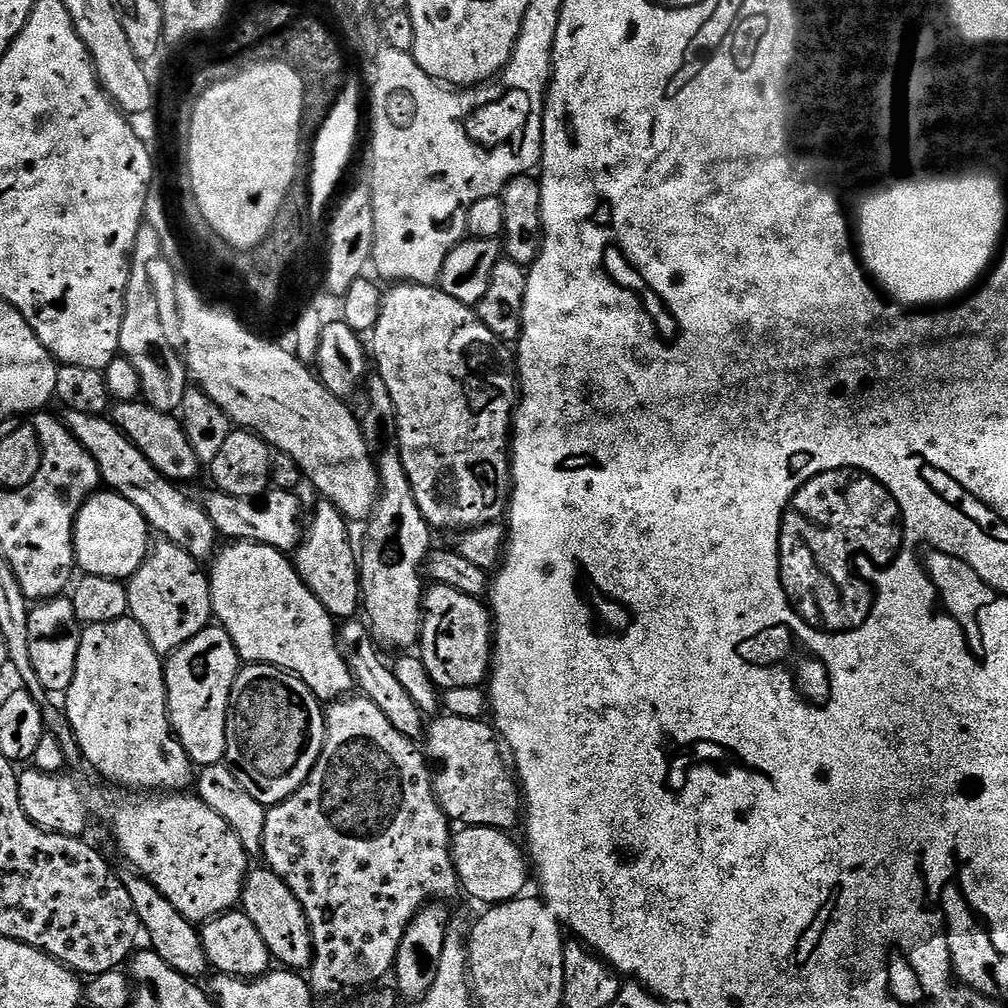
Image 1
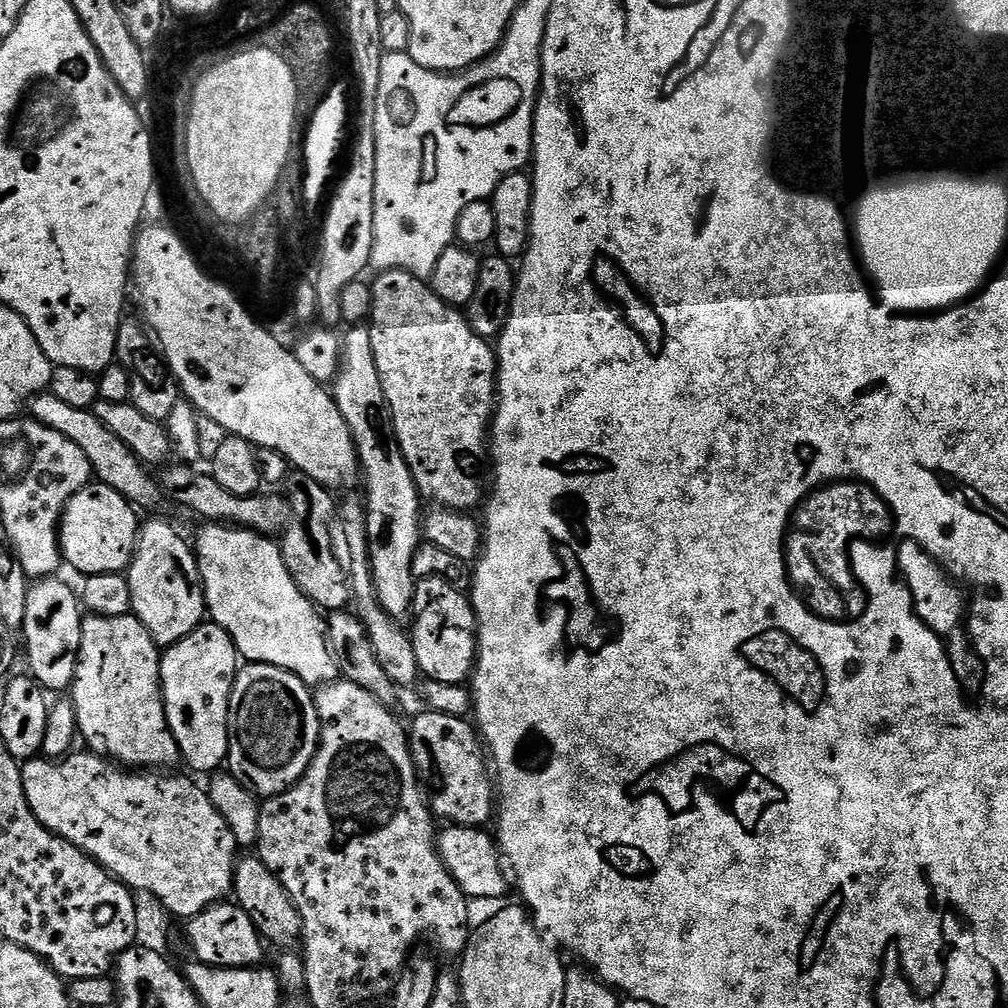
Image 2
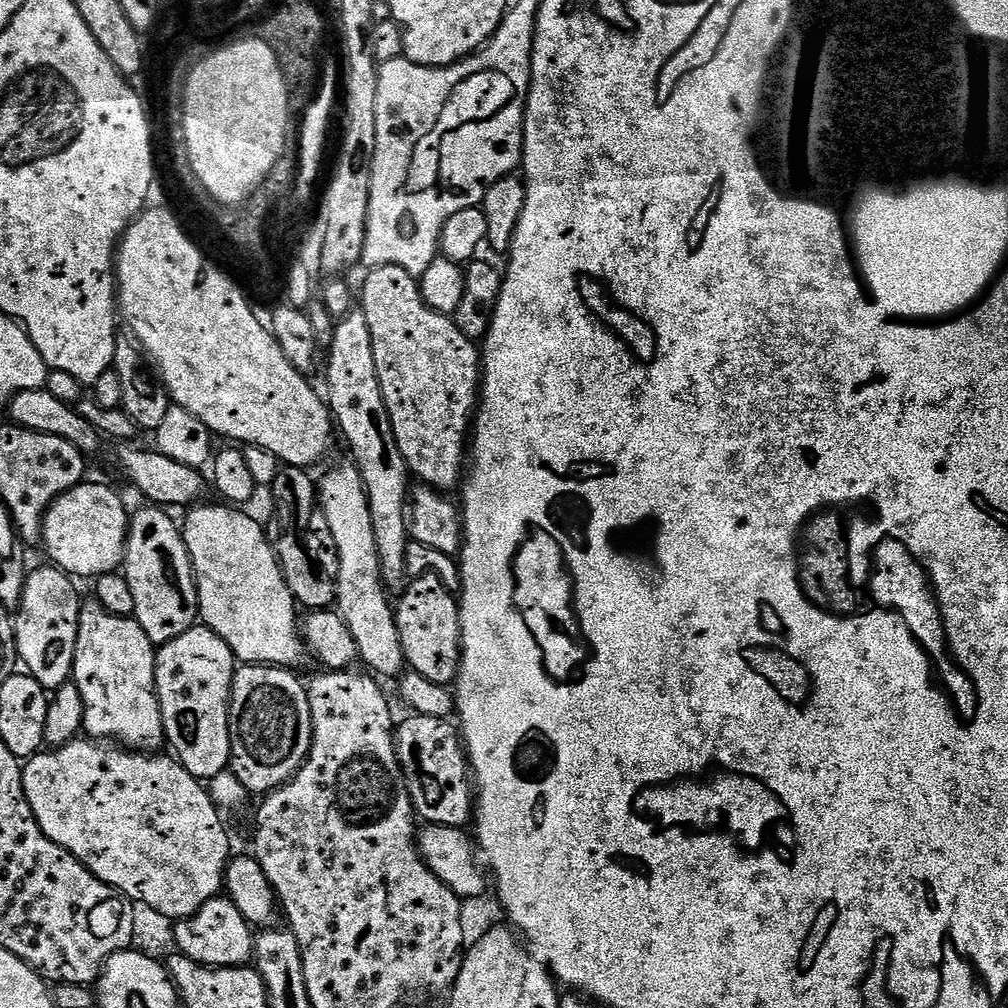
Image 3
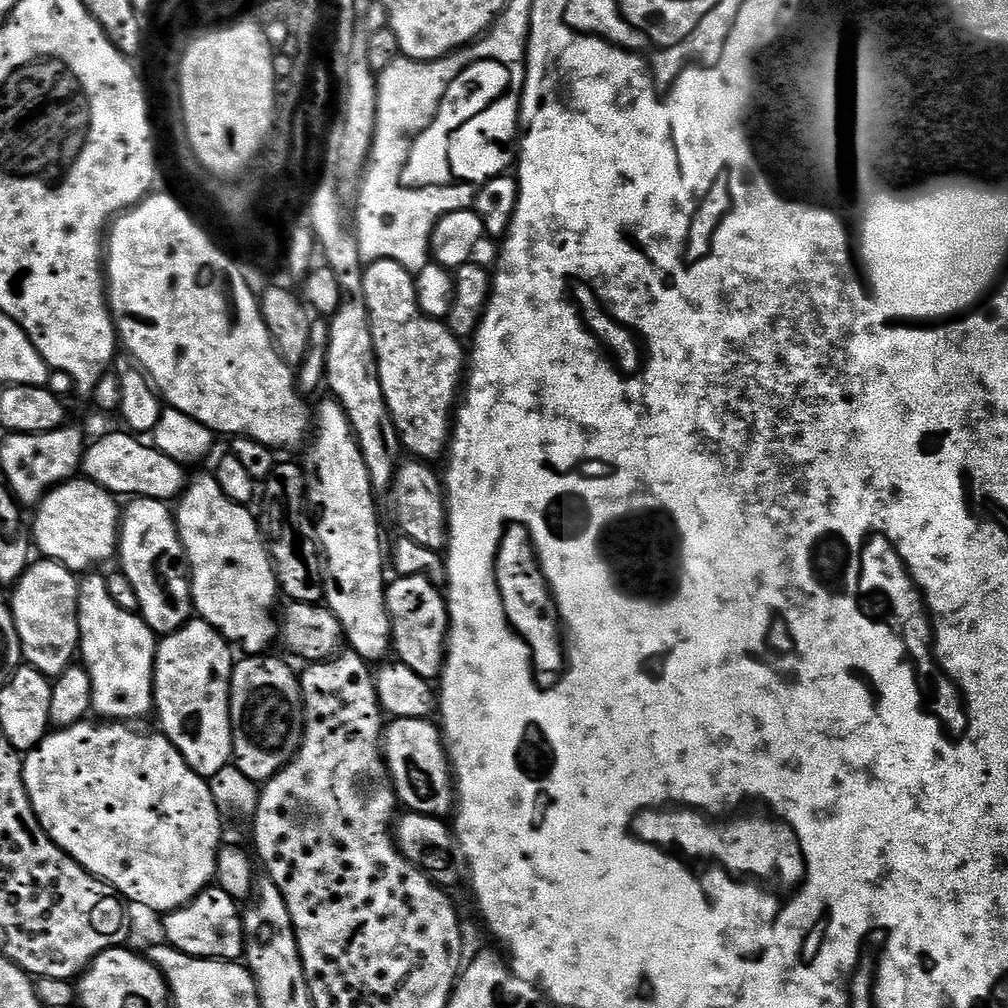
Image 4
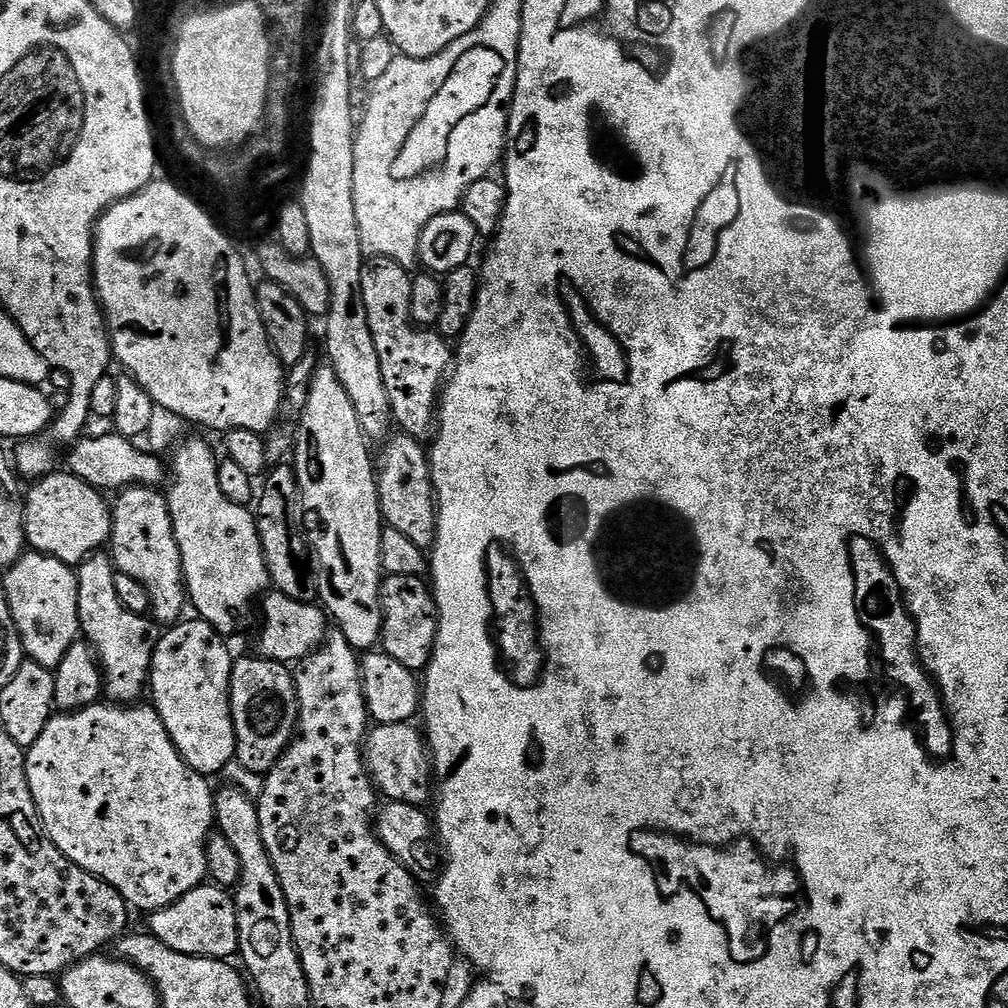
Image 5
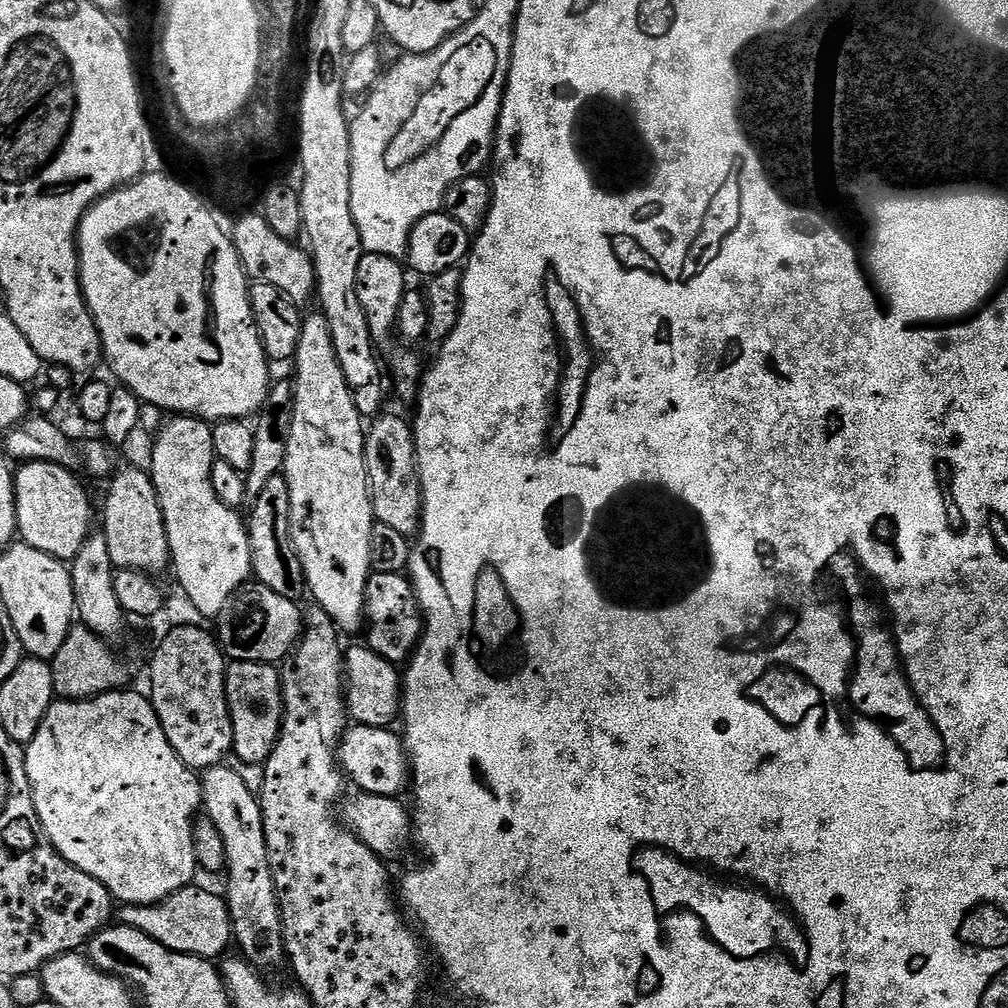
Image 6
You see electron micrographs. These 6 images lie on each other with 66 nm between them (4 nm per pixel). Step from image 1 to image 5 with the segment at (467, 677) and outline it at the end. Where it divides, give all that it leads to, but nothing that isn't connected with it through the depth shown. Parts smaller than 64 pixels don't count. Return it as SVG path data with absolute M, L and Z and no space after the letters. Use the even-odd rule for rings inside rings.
M385 575L380 581L380 606L382 622L379 643L382 651L390 654L394 662L402 662L402 666L410 671L423 673L432 658L432 647L438 630L436 598L429 585L419 576Z

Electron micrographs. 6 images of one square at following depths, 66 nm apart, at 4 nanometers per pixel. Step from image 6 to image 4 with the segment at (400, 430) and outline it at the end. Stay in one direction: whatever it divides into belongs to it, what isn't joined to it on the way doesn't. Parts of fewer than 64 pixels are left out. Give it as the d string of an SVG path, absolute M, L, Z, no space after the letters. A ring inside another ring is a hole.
M415 458L397 463L392 486L386 493L399 535L426 546L426 550L445 551L448 543L448 505L444 503L444 485L431 463ZM405 463L405 464L404 464Z

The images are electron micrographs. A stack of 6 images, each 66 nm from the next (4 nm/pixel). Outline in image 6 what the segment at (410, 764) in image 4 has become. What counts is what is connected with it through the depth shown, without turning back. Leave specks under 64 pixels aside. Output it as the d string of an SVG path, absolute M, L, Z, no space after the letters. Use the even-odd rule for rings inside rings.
M353 723L351 727L345 731L344 737L340 740L338 749L338 759L340 762L340 770L344 773L349 781L352 780L355 786L361 792L369 792L370 794L378 794L379 796L403 797L403 792L407 793L410 788L410 765L408 762L408 754L404 751L404 742L399 735L392 733L391 727L375 728L374 726L362 726Z

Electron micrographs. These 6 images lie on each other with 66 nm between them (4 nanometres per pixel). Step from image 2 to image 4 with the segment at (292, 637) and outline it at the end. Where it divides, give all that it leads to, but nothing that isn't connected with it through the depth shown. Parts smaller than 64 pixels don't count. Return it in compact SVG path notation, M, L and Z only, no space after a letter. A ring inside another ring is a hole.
M211 471L200 472L189 479L178 497L175 507L176 528L183 546L185 563L189 570L192 604L195 613L208 624L218 629L229 645L241 648L244 654L264 654L278 640L278 620L272 617L276 608L276 596L281 595L276 583L276 571L272 569L272 558L266 547L266 536L252 517L252 508L234 502L222 494L215 475Z

